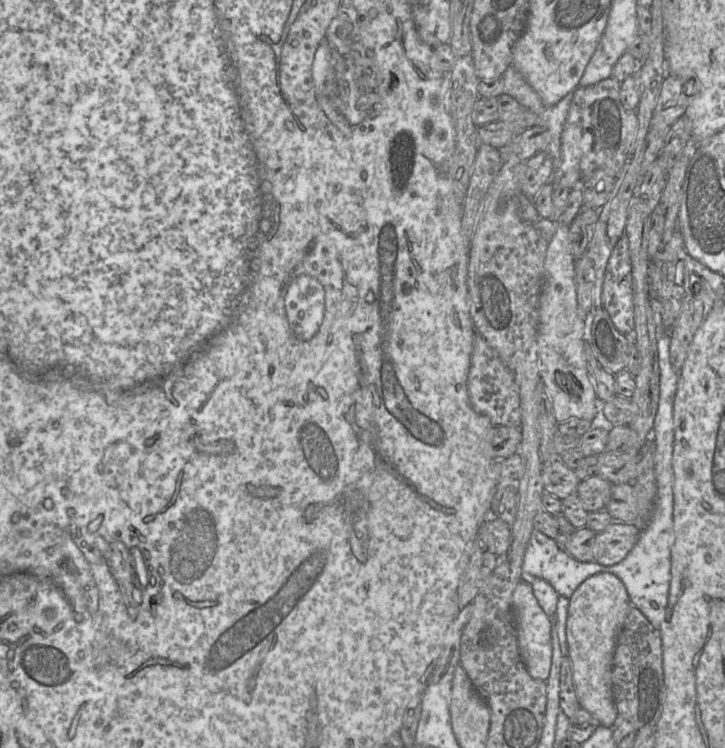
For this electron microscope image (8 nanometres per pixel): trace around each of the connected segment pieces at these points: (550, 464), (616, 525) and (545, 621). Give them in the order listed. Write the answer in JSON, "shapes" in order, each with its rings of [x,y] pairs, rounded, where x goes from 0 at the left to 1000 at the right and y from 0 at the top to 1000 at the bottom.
{"shapes":[[[[771,612],[754,615],[749,620],[750,658],[772,668],[789,660],[796,660],[800,642],[793,631],[778,622]]],[[[846,697],[823,713],[819,751],[841,757],[858,750],[880,722],[883,709],[870,699]]],[[[719,775],[712,783],[706,813],[719,881],[734,906],[753,912],[761,885],[760,829],[745,811],[730,778]]]]}

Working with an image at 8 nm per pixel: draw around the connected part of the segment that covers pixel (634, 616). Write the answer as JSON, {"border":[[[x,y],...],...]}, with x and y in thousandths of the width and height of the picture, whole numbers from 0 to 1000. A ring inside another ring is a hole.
{"border":[[[873,809],[869,810],[851,850],[846,874],[844,924],[852,956],[868,964],[879,976],[905,972],[917,939],[912,846]]]}

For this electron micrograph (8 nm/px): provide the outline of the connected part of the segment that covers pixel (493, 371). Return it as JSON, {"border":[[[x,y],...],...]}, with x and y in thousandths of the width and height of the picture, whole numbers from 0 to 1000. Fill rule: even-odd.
{"border":[[[658,445],[652,456],[644,513],[648,540],[655,551],[672,557],[680,570],[719,574],[717,523],[709,501],[672,456]]]}

